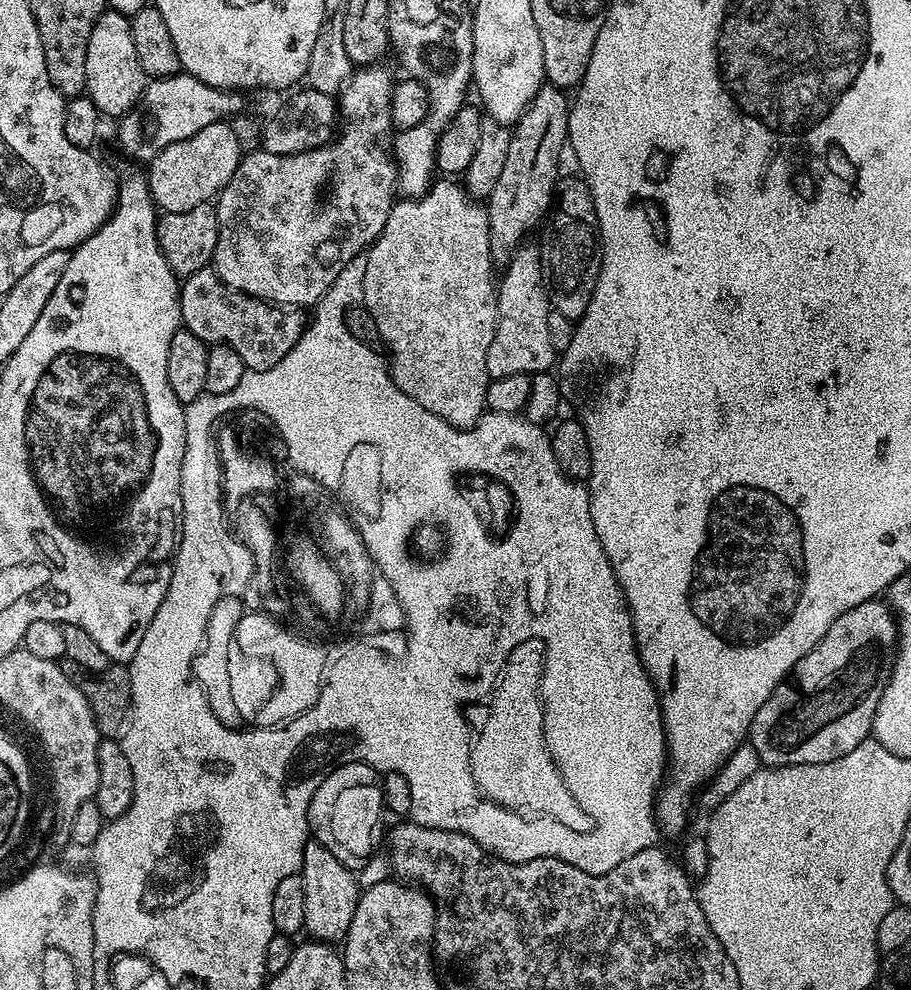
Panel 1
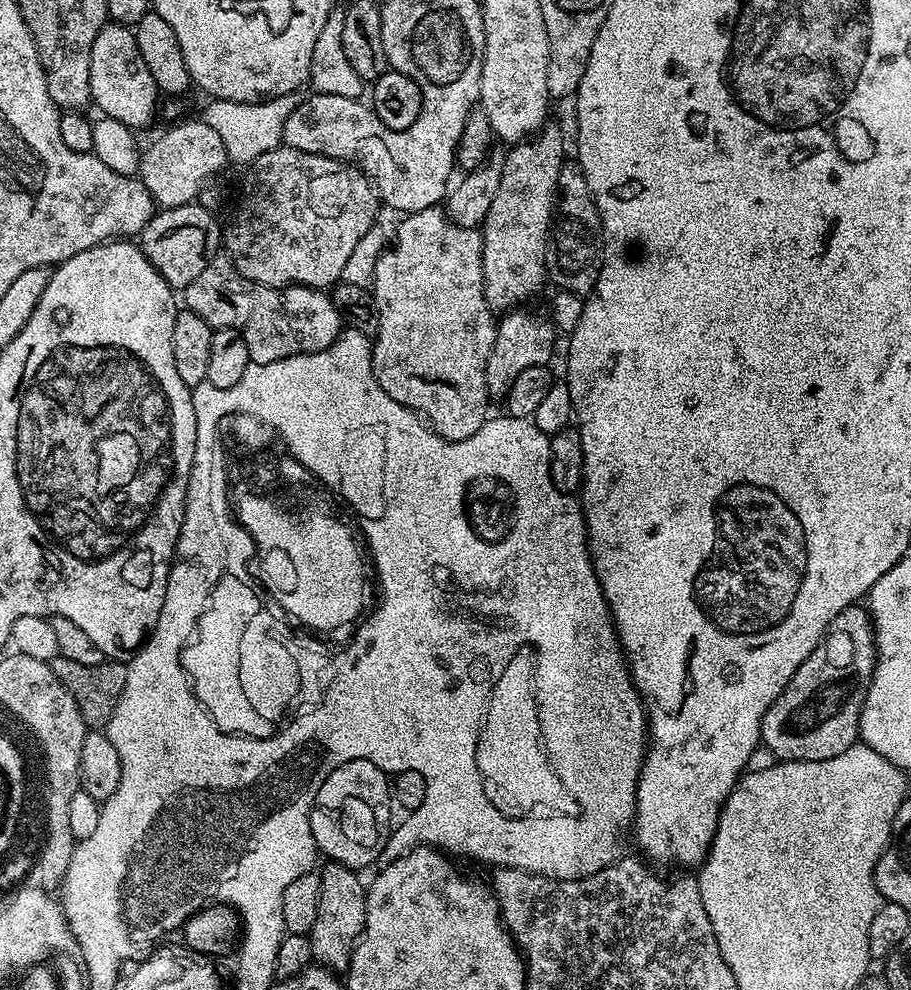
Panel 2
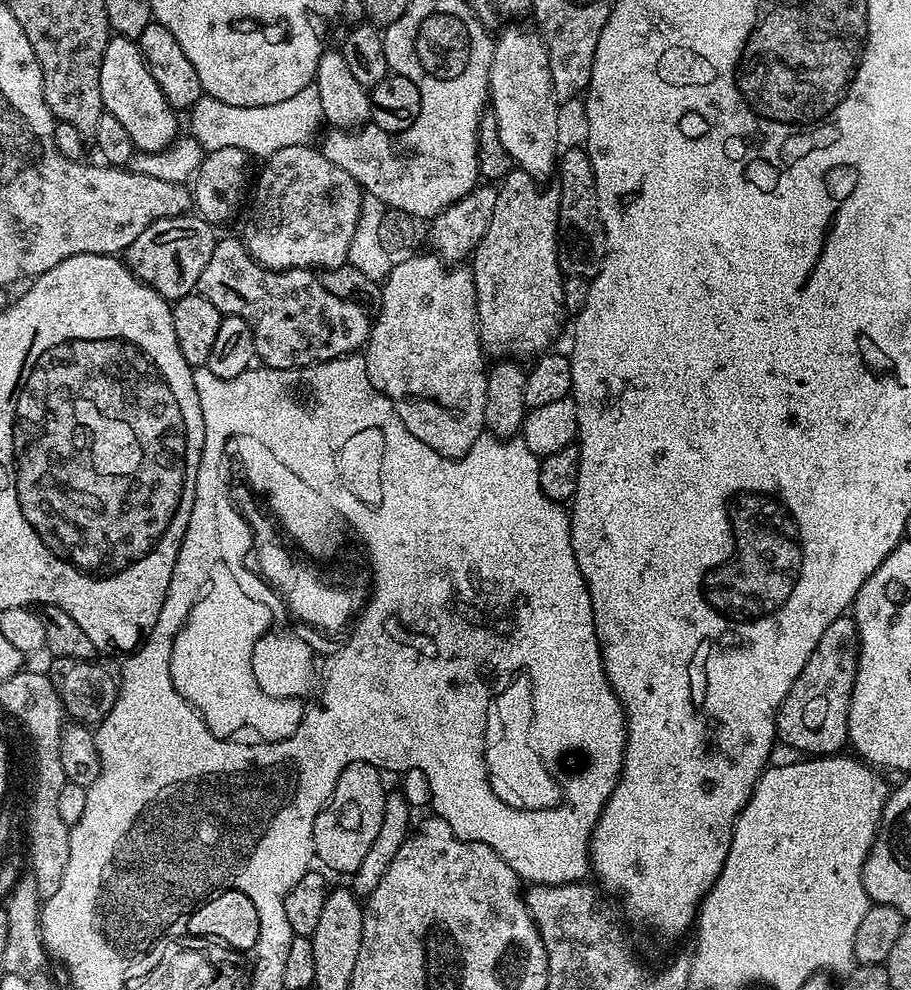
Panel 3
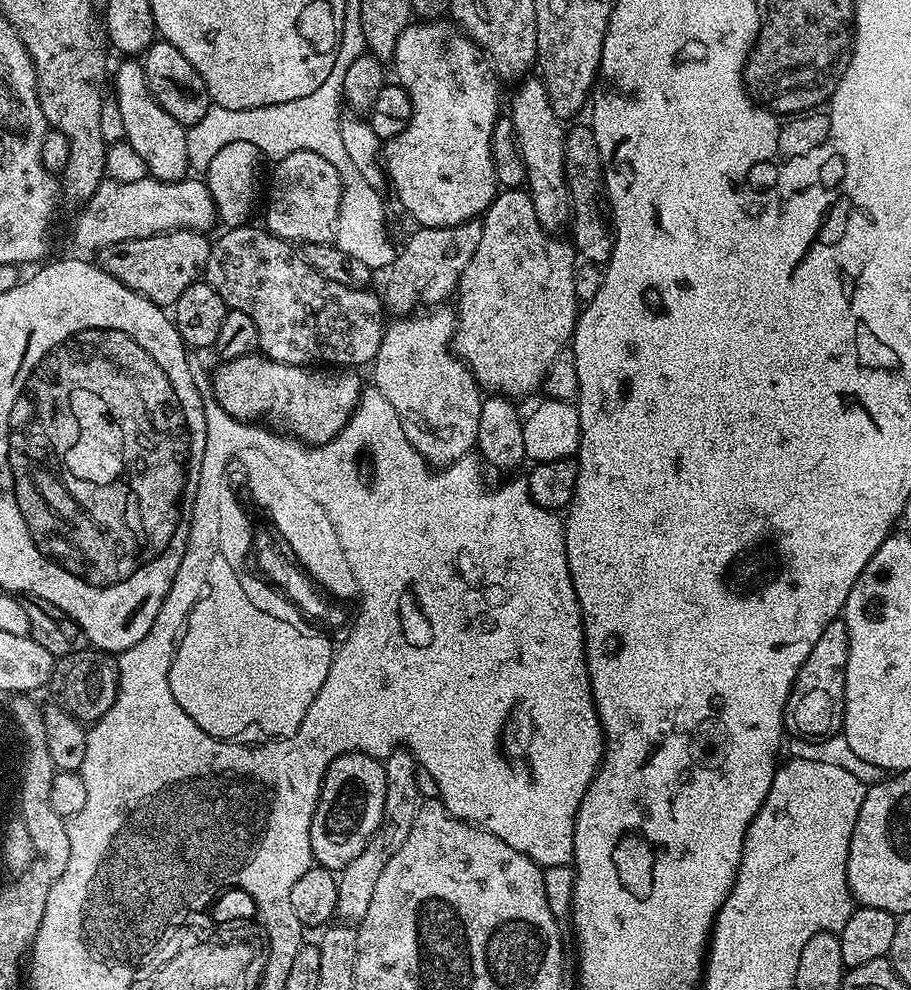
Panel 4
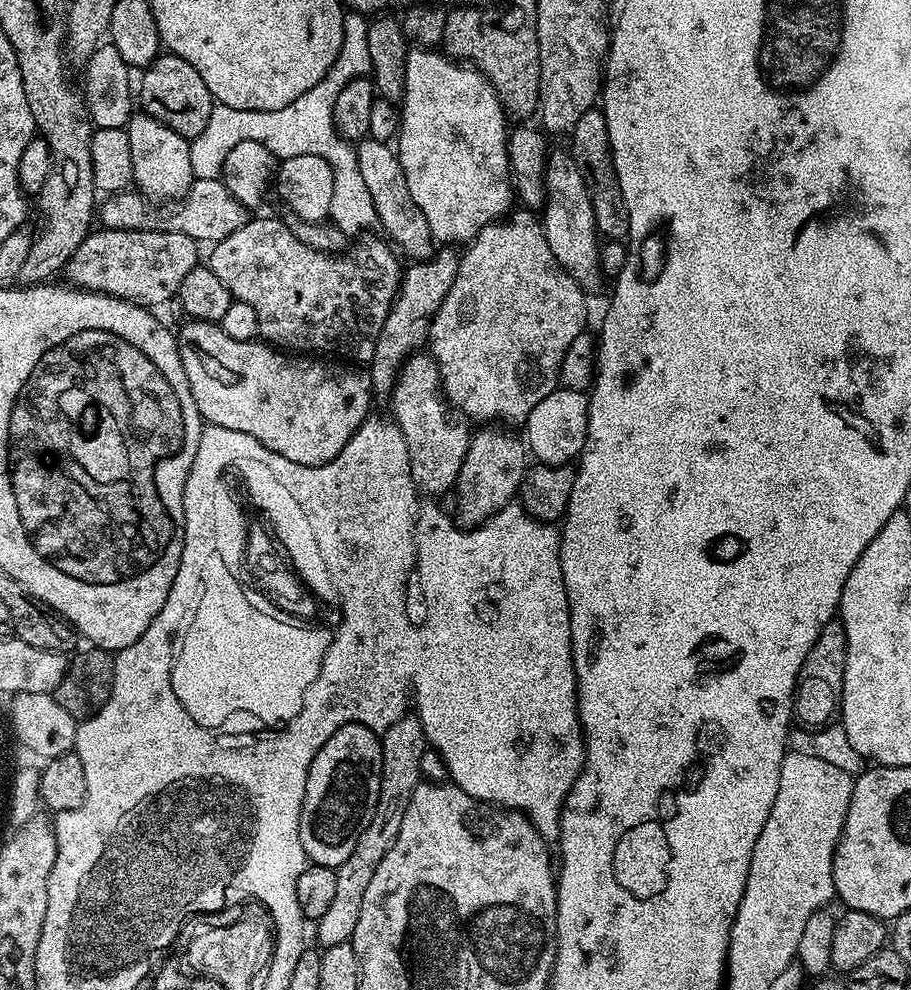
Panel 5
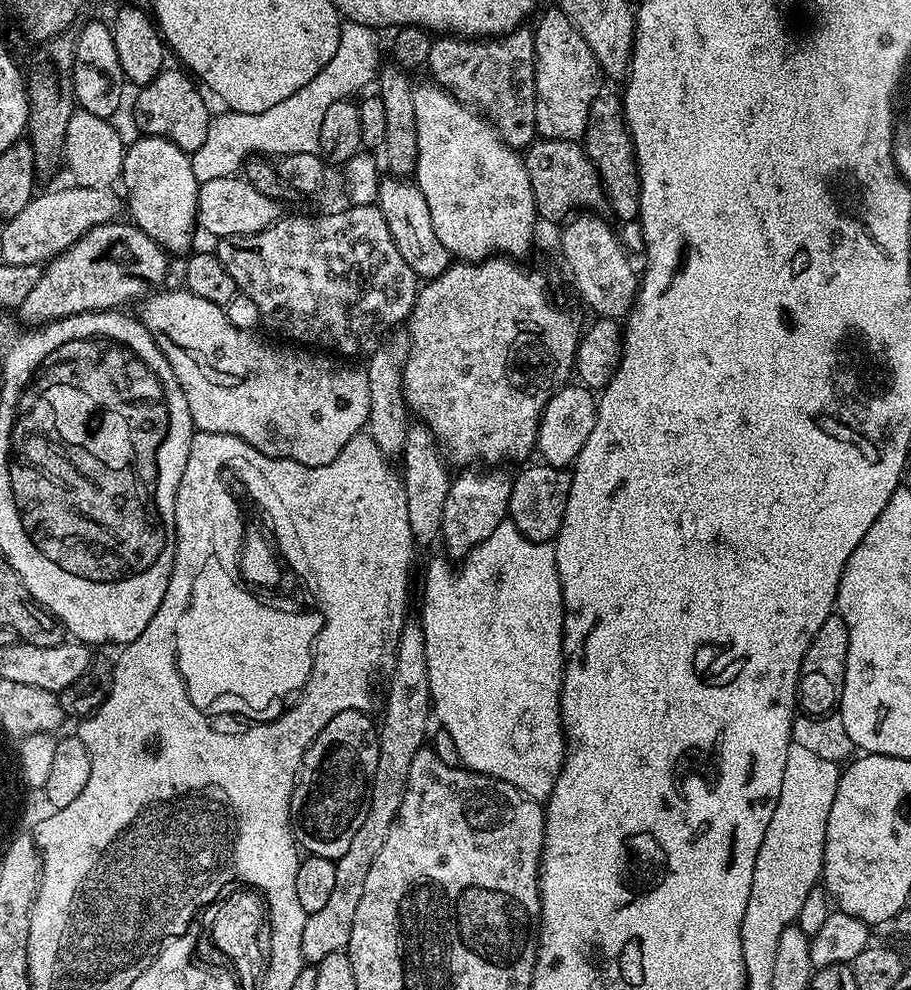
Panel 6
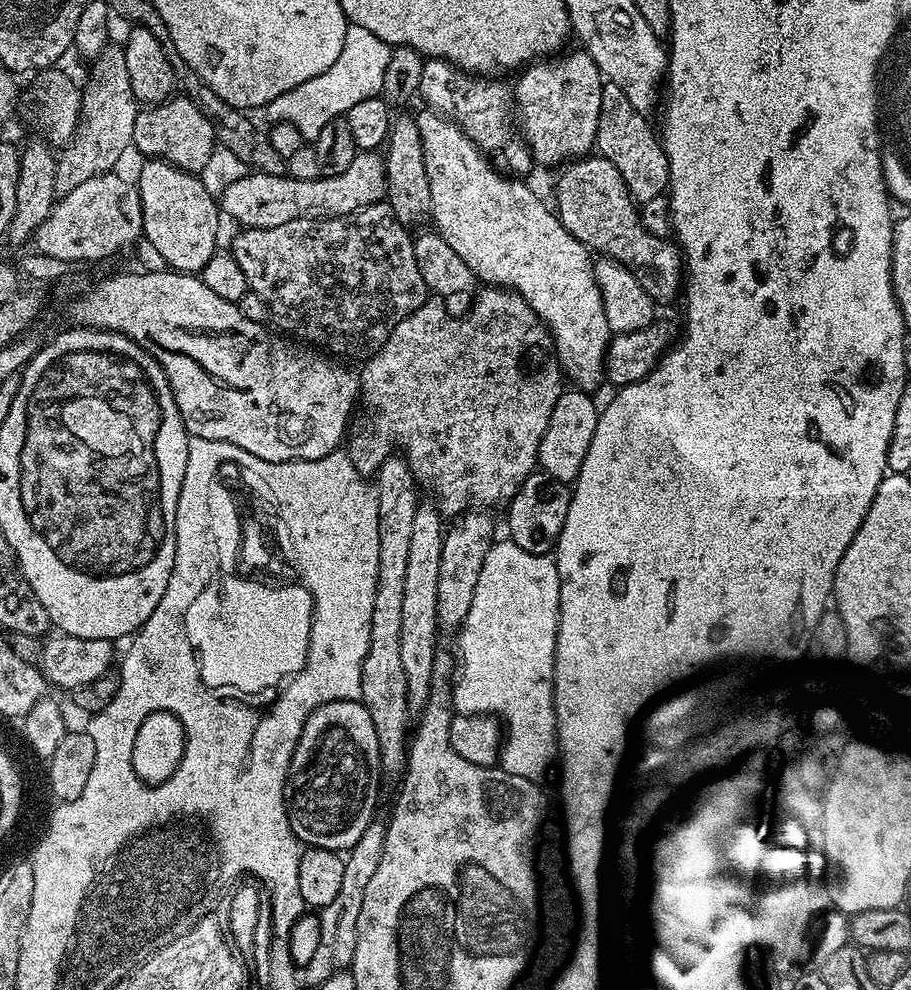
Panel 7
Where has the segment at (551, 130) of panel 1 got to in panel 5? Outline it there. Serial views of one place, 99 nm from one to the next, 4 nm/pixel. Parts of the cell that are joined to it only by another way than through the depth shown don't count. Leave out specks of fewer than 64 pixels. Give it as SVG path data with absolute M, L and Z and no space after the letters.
M532 210L519 211L520 212L513 211L511 215L507 217L506 222L493 222L484 225L482 231L476 235L476 239L467 245L466 251L468 251L468 253L463 253L463 255L460 256L460 265L458 266L458 274L454 278L454 286L450 286L446 298L442 298L442 306L438 306L438 310L434 314L432 325L428 331L430 348L432 344L430 355L432 359L435 360L437 366L440 367L440 386L445 401L447 401L461 417L467 418L469 421L527 421L530 410L534 410L534 406L538 406L538 402L542 402L542 398L546 398L546 394L550 394L560 384L562 358L566 358L566 350L570 350L570 342L574 342L574 338L578 338L578 334L585 331L586 328L584 319L587 318L588 312L584 309L585 289L556 261L554 254L550 254L550 246L544 237L544 225L541 217Z

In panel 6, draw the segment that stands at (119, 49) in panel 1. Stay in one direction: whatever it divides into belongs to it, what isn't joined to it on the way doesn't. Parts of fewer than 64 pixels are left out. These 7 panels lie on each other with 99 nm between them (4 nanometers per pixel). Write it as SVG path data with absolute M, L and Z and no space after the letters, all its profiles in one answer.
M141 135L139 139L131 141L124 154L122 185L128 191L126 208L132 211L131 223L150 234L165 252L187 253L193 247L192 231L197 231L200 207L201 184L194 178L192 157L161 136Z

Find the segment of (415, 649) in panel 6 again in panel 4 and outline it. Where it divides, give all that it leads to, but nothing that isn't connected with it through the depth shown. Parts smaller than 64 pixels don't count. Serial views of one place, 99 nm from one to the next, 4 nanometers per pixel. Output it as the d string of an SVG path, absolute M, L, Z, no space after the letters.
M408 751L392 752L383 761L383 766L386 770L386 802L382 810L382 822L366 842L362 854L358 854L354 862L338 872L336 916L344 922L358 922L366 914L370 898L374 898L374 885L378 883L382 869L386 867L386 862L390 862L390 858L394 858L394 854L398 854L398 846L406 842L406 837L410 835L410 826L414 826L414 818L422 803L421 794L415 784L418 765Z

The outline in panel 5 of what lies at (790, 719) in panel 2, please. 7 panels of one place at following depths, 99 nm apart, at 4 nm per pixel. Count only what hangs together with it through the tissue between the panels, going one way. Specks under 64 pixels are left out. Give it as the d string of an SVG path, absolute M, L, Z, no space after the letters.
M834 618L826 626L822 626L822 634L818 634L814 646L810 646L810 654L806 654L806 662L802 662L802 670L796 679L794 716L801 725L822 728L837 719L844 693L847 653L846 630L843 623Z

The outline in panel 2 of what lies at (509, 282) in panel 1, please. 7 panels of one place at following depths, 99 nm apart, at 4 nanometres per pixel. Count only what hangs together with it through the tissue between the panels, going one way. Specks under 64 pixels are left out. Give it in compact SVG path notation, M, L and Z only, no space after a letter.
M508 310L499 317L494 346L490 350L490 358L486 358L486 390L489 397L507 397L512 380L518 378L522 370L530 370L530 366L547 365L556 348L558 332L551 319L544 317L543 320L536 312L524 311L528 310Z

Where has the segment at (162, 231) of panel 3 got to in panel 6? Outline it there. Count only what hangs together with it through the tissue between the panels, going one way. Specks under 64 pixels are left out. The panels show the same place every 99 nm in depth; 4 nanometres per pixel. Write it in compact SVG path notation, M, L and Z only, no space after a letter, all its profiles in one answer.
M120 223L90 229L74 242L74 246L43 265L34 290L30 290L30 295L20 303L18 315L29 320L29 325L43 326L83 312L116 310L130 300L140 302L163 289L168 276L169 253L135 224Z

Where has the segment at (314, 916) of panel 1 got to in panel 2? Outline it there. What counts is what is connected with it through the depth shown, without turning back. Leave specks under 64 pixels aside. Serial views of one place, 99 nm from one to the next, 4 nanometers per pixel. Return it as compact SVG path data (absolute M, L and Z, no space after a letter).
M335 862L325 863L324 872L319 873L320 893L318 894L318 914L310 933L312 959L321 968L337 974L347 973L352 961L352 951L356 941L364 934L366 918L365 881L360 881L353 869Z

